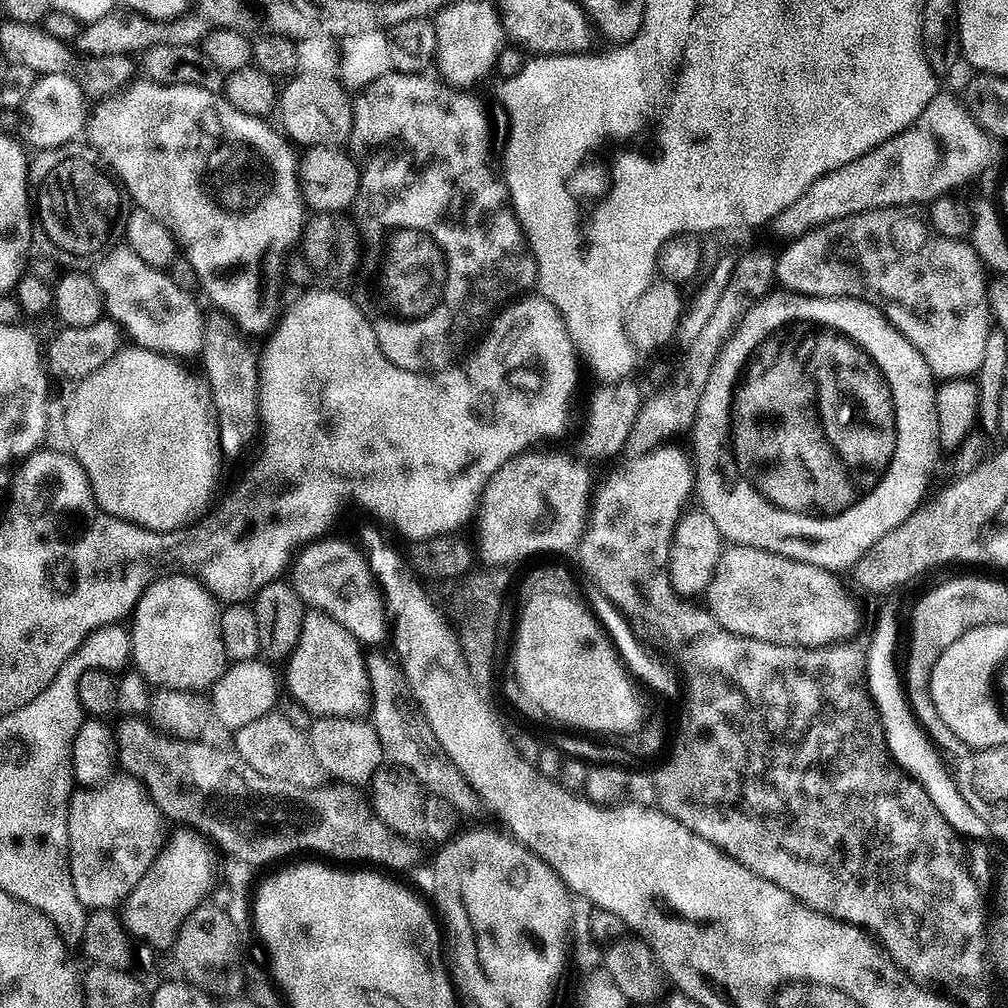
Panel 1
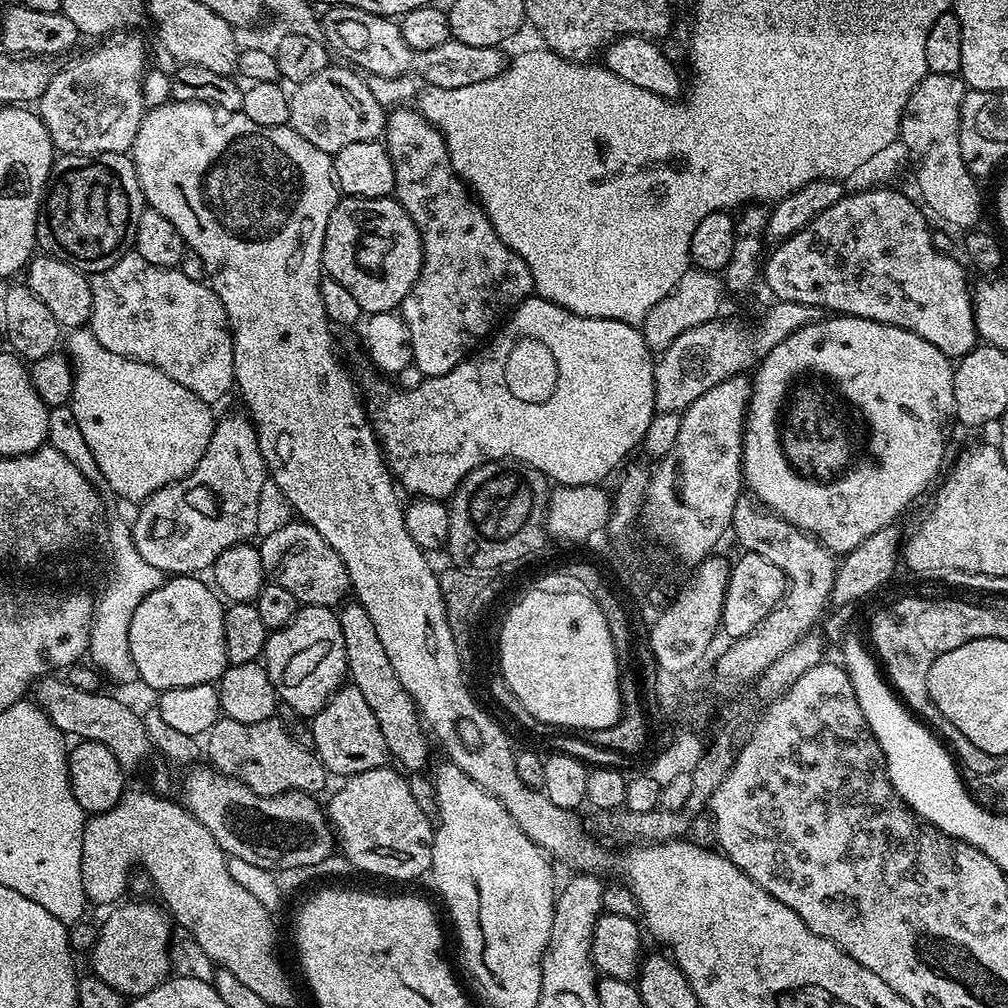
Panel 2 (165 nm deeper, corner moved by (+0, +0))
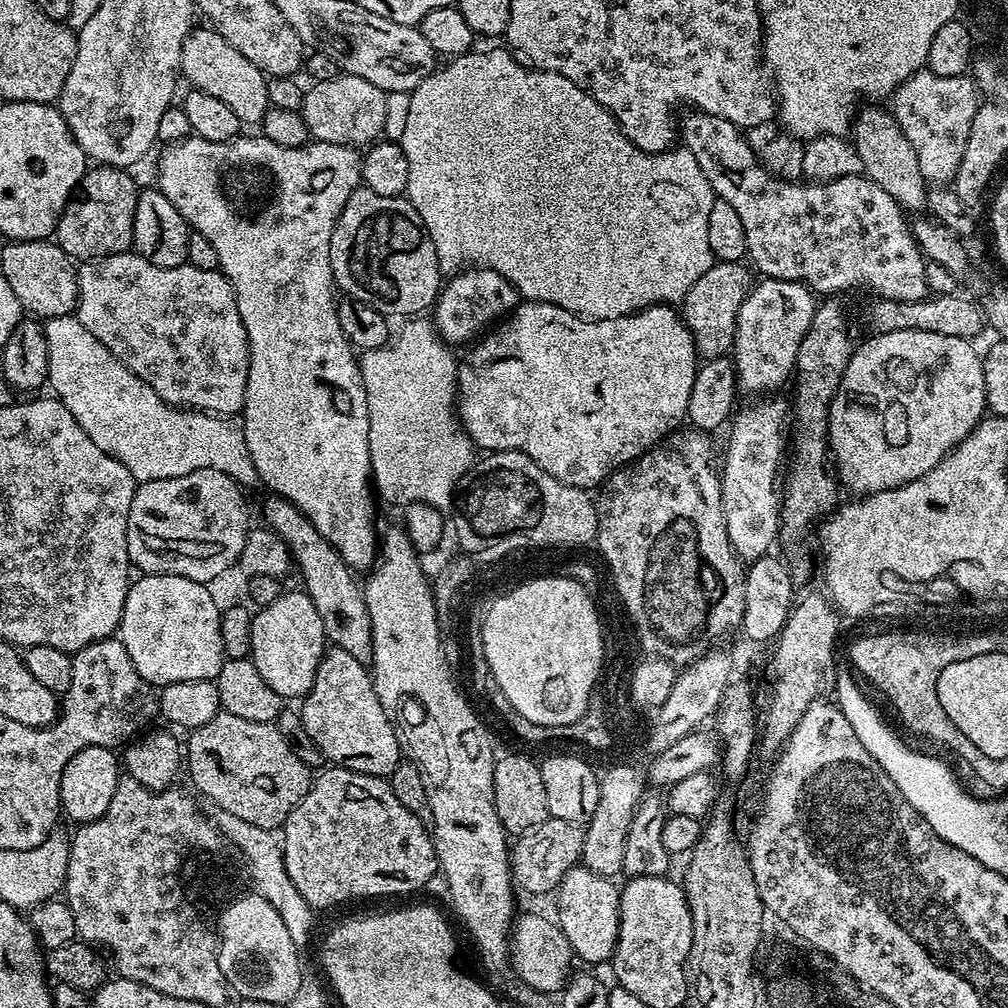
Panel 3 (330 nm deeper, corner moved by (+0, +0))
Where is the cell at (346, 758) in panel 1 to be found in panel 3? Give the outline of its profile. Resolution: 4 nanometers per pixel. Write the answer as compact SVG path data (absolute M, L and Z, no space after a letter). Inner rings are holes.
M329 647L316 671L314 686L310 686L301 704L304 705L299 705L298 711L302 726L306 726L306 734L314 738L329 765L388 778L402 763L402 740L397 725L390 719L385 701L378 698L365 661L354 658L354 654Z

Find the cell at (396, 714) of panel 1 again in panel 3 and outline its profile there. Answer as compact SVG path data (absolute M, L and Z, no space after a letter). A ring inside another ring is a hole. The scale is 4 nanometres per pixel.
M275 494L267 497L264 504L264 520L271 531L277 532L288 544L291 559L300 567L300 580L303 591L314 602L314 610L318 610L318 618L322 618L324 635L329 645L346 650L346 654L354 654L354 658L365 662L372 658L372 623L366 610L364 590L361 581L355 580L353 569L349 568L336 550L314 530L312 523L288 500Z

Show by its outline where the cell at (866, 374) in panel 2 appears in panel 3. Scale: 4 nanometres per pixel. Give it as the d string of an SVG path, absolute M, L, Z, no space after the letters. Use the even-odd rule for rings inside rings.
M896 330L894 333L878 333L869 335L869 340L864 340L855 345L852 357L848 360L846 370L840 379L839 390L832 393L832 405L828 407L828 426L826 435L831 459L836 459L834 472L839 483L844 484L852 494L871 494L897 488L903 484L914 482L922 478L934 467L942 457L948 455L952 449L957 448L973 430L976 423L983 420L986 415L984 402L984 362L981 353L976 353L975 343L971 339L962 337L947 337L944 334L924 333L922 330Z

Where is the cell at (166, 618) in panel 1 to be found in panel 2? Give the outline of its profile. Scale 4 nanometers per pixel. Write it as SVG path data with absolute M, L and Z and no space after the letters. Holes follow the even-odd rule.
M176 574L165 579L161 588L154 590L154 594L146 594L138 610L134 610L134 618L130 621L132 668L155 690L210 684L219 681L228 667L224 641L225 605L220 604L221 597L209 588L195 575Z

